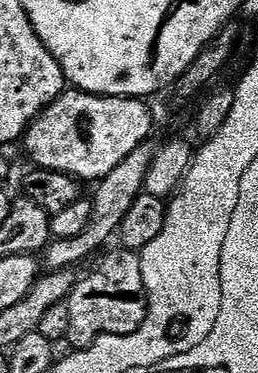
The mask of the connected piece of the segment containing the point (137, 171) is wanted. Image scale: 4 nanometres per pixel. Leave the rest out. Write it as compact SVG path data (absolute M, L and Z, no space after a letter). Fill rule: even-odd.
M148 141L137 145L137 149L133 149L133 153L125 157L125 161L121 161L121 165L116 165L106 177L94 184L95 195L90 196L92 217L88 227L77 237L52 238L41 252L41 263L47 271L60 271L66 267L78 268L78 263L85 262L90 255L98 256L108 246L106 243L120 234L125 215L133 208L133 203L137 201L139 195L144 192L145 177L149 174L149 165L153 165L153 157L157 150L156 144L153 143Z

